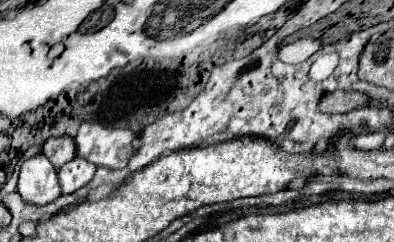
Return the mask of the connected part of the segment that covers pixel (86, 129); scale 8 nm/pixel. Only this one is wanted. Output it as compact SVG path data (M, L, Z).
M84 122L76 134L76 156L90 160L98 168L118 170L128 164L134 154L132 130L106 128L96 122Z

